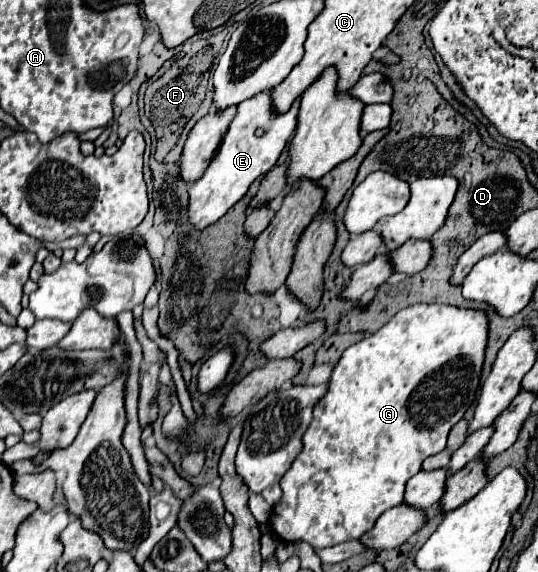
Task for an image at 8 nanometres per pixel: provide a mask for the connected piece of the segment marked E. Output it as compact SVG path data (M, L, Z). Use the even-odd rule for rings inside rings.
M272 89L260 91L260 95L254 95L252 99L246 99L244 103L238 105L238 115L230 123L228 133L224 135L224 141L222 141L216 157L212 159L212 163L206 169L206 173L202 175L202 179L198 179L190 187L190 191L188 191L188 195L190 195L188 219L196 227L198 233L204 227L218 221L236 201L240 201L246 195L250 185L260 175L268 173L276 165L288 139L296 131L296 111L300 111L300 107L298 107L300 97L296 97L296 103L292 103L292 107L284 115L276 115L276 111L272 111L270 101L272 101ZM256 127L264 129L262 137L256 135Z

